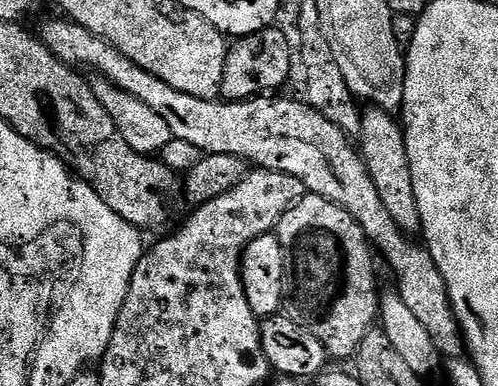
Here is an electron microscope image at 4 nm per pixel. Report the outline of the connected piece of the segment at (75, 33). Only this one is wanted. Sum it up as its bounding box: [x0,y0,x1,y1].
[37,19,465,359]

